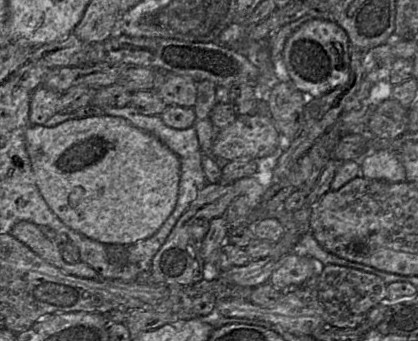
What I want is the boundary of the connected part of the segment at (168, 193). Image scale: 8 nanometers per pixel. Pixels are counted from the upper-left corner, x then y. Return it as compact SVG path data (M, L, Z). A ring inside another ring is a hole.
M108 115L70 119L58 125L46 127L30 124L25 132L26 150L40 194L53 213L69 228L103 244L132 245L152 237L165 223L175 208L178 198L181 163L179 157L155 135L133 126L126 119Z

